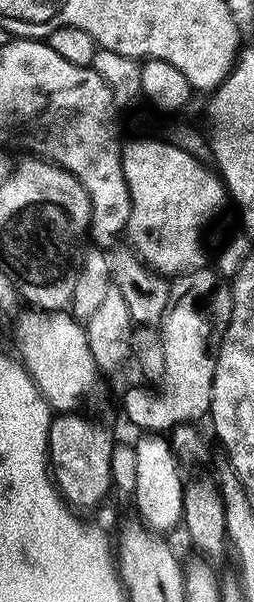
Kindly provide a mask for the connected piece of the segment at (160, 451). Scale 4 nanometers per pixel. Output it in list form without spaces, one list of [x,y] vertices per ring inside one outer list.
[[[146,432],[137,439],[135,445],[135,489],[131,496],[131,501],[135,503],[137,511],[136,516],[146,526],[156,531],[158,534],[170,534],[176,526],[180,526],[183,518],[183,480],[177,471],[177,464],[179,464],[173,448],[171,448],[170,440],[158,432]]]

